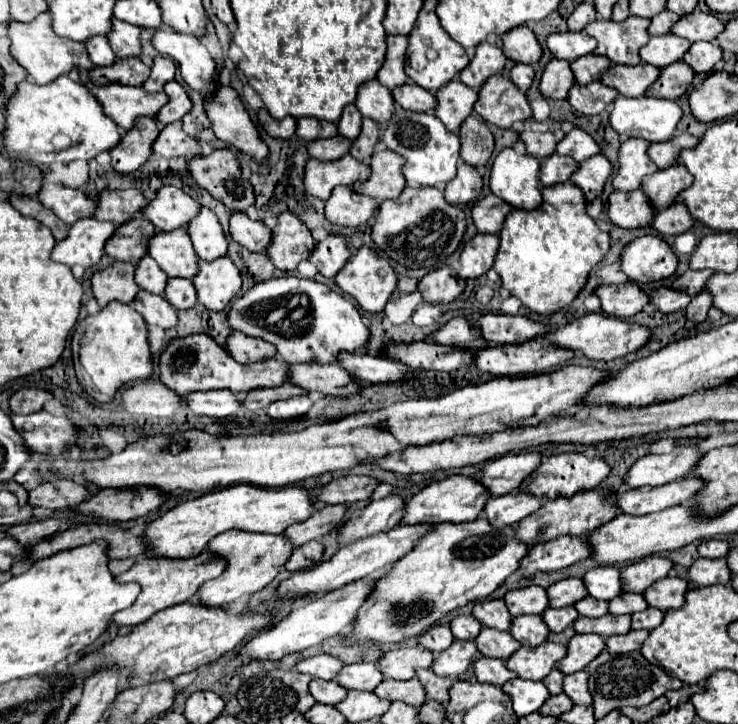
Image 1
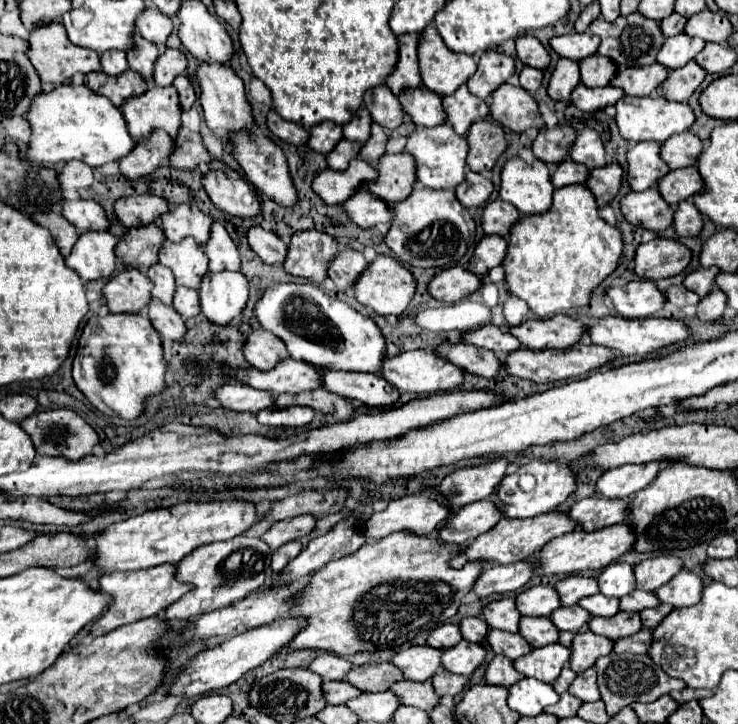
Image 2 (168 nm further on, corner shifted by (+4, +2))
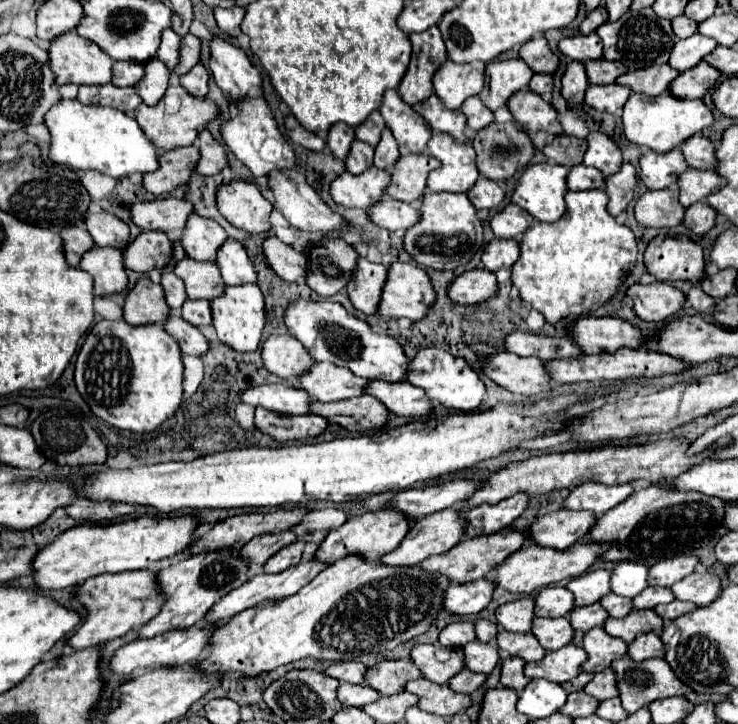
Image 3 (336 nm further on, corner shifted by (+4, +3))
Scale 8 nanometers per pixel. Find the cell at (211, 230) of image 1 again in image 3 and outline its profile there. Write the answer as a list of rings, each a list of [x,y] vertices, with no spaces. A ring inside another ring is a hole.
[[[227,240],[225,246],[221,246],[217,264],[221,268],[221,276],[227,286],[239,286],[239,284],[257,280],[255,268],[253,268],[245,248],[235,240]]]

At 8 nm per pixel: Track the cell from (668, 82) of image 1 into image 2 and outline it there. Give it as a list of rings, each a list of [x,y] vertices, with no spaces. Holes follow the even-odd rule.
[[[689,61],[687,65],[669,71],[665,83],[661,83],[655,89],[655,93],[669,101],[687,101],[693,95],[693,91],[701,85],[703,77],[705,71],[695,61]]]

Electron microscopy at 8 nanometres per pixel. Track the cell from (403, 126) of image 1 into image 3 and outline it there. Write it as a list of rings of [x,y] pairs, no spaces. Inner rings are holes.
[[[433,132],[429,140],[429,152],[441,162],[439,170],[429,174],[427,186],[433,192],[469,192],[477,182],[475,150],[471,142],[459,144],[449,134]]]

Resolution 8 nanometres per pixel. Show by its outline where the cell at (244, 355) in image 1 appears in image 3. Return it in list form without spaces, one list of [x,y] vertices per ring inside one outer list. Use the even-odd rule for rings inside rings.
[[[289,334],[273,336],[263,344],[263,362],[269,372],[283,380],[299,378],[315,364],[303,344]]]

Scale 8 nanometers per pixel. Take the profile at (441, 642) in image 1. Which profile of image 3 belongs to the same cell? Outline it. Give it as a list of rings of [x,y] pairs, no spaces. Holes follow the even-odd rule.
[[[469,620],[453,622],[445,626],[439,634],[439,642],[443,646],[465,646],[471,640],[475,640],[475,624]]]

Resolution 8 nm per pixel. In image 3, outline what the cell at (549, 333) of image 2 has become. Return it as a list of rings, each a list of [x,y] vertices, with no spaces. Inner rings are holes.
[[[583,316],[569,326],[569,336],[581,342],[585,354],[617,352],[621,348],[641,348],[645,334],[631,322],[621,318],[595,318]]]

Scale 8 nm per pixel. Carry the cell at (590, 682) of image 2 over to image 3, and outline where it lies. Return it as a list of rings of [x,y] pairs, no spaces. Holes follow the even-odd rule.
[[[613,668],[595,674],[595,678],[585,686],[585,692],[595,696],[599,702],[615,698],[619,694],[619,690],[617,690],[617,680],[615,680]]]

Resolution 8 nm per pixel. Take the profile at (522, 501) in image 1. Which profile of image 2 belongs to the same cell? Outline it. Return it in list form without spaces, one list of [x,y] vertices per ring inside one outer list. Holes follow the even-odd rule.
[[[489,499],[481,503],[469,503],[469,507],[461,507],[455,511],[453,519],[439,531],[439,537],[451,543],[473,541],[477,535],[483,535],[493,525],[503,519],[503,511],[489,503]]]

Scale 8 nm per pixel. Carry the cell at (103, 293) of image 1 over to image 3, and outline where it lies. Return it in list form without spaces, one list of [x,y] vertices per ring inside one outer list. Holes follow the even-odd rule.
[[[143,278],[129,290],[125,298],[125,322],[131,326],[145,324],[163,324],[169,318],[169,306],[165,302],[165,292],[159,284],[153,284],[149,278]]]

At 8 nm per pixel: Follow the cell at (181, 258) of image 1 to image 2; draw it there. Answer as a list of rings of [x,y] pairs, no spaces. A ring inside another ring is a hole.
[[[185,237],[179,243],[165,241],[159,249],[159,263],[173,271],[177,285],[191,289],[199,287],[201,275],[205,275],[207,271],[205,253],[193,237]]]

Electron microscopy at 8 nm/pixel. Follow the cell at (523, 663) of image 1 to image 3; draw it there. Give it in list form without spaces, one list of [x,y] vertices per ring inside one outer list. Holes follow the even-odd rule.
[[[567,644],[557,652],[549,652],[541,662],[529,662],[525,666],[525,676],[545,678],[563,684],[579,676],[585,660],[587,660],[587,652],[583,648]]]

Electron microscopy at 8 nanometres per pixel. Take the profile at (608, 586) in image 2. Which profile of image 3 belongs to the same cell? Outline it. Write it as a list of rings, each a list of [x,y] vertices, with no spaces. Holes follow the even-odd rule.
[[[619,562],[613,568],[613,592],[627,598],[635,598],[649,586],[647,574],[649,574],[649,568],[645,568],[645,564]]]

